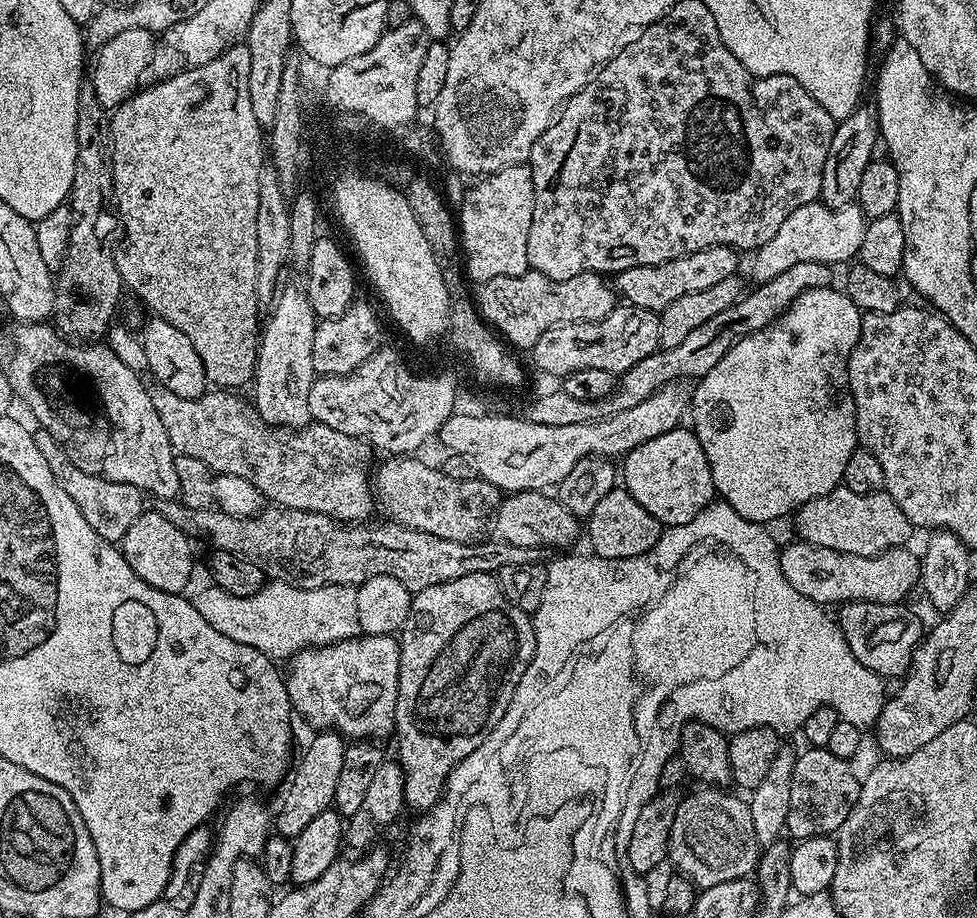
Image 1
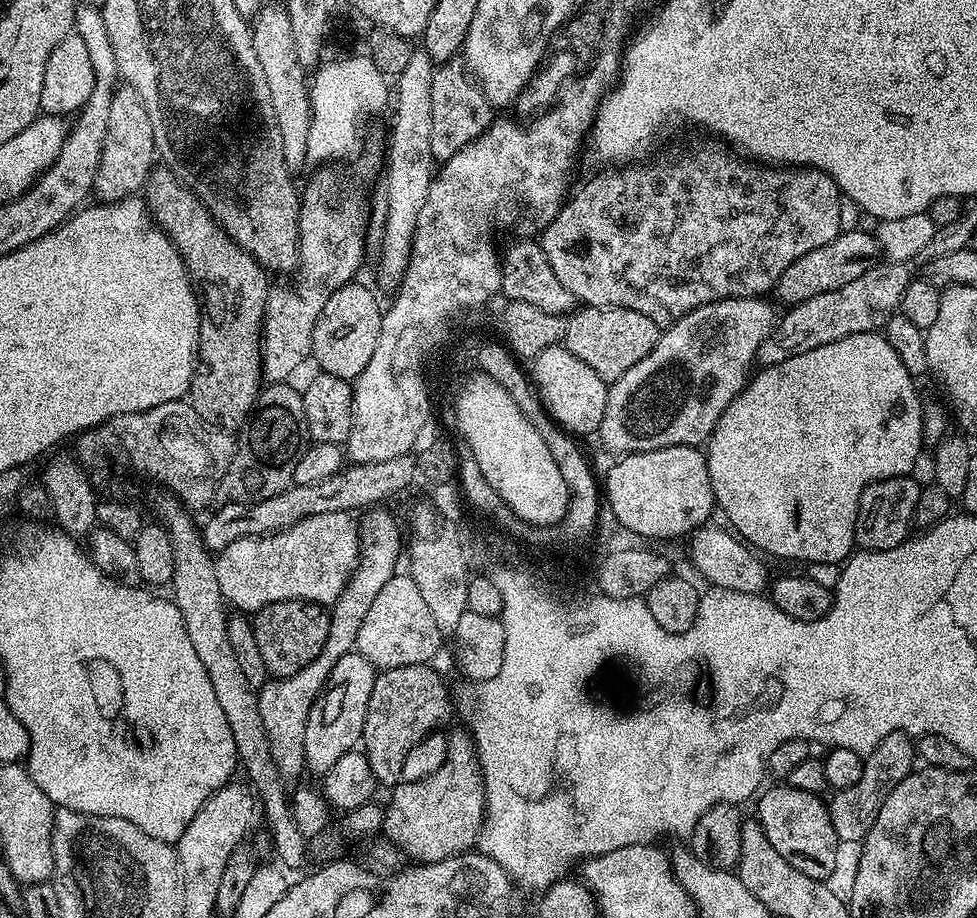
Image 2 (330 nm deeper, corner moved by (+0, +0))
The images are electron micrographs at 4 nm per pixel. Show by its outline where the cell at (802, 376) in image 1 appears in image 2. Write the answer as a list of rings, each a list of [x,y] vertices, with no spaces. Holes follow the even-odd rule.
[[[879,331],[850,334],[805,352],[794,352],[776,365],[761,367],[744,385],[734,402],[730,402],[706,444],[710,476],[736,476],[736,516],[752,516],[752,537],[747,543],[753,549],[761,553],[769,552],[780,560],[805,560],[808,564],[839,565],[853,555],[856,544],[856,515],[862,490],[875,480],[909,475],[920,456],[924,421],[916,384],[917,381],[908,373],[906,366],[902,366],[902,358],[894,354],[894,346],[890,346],[890,342]]]

